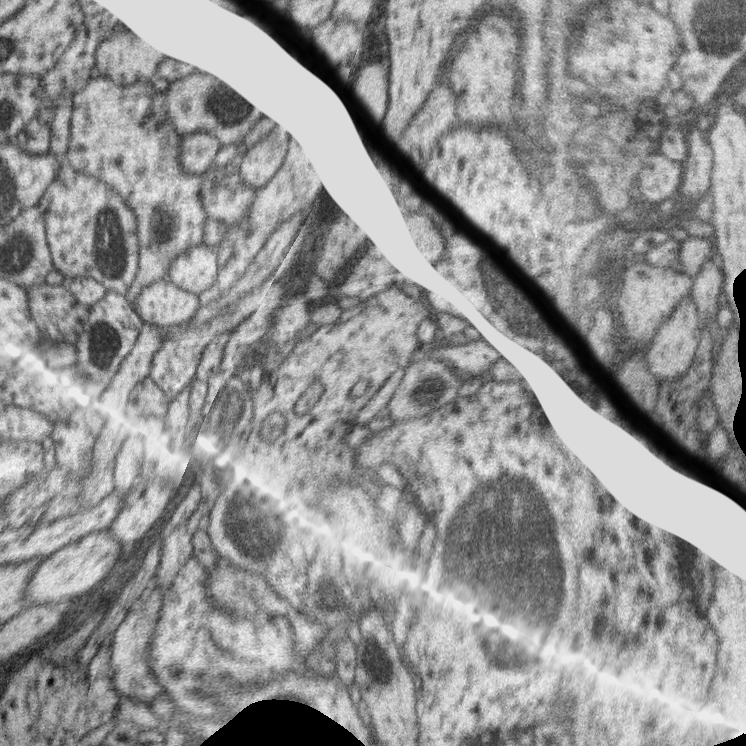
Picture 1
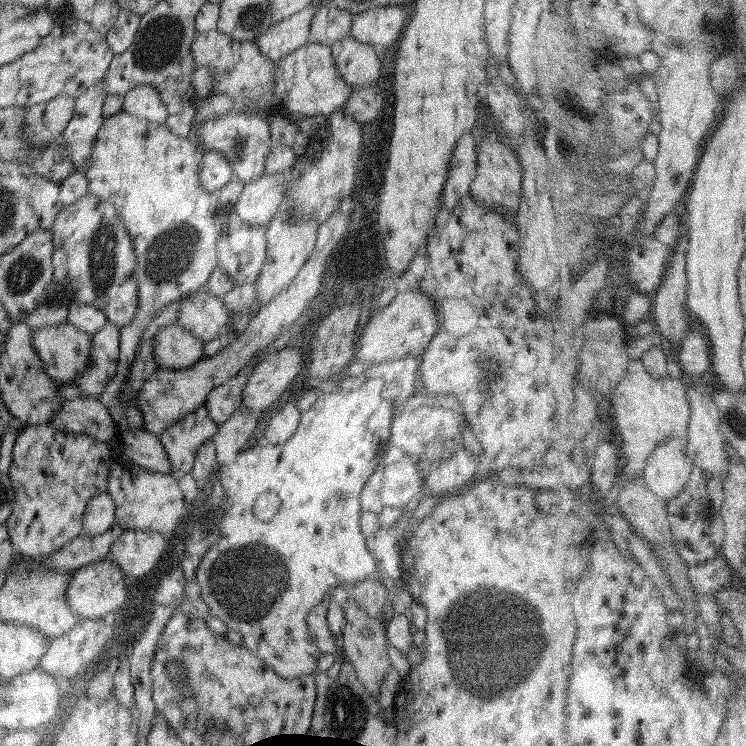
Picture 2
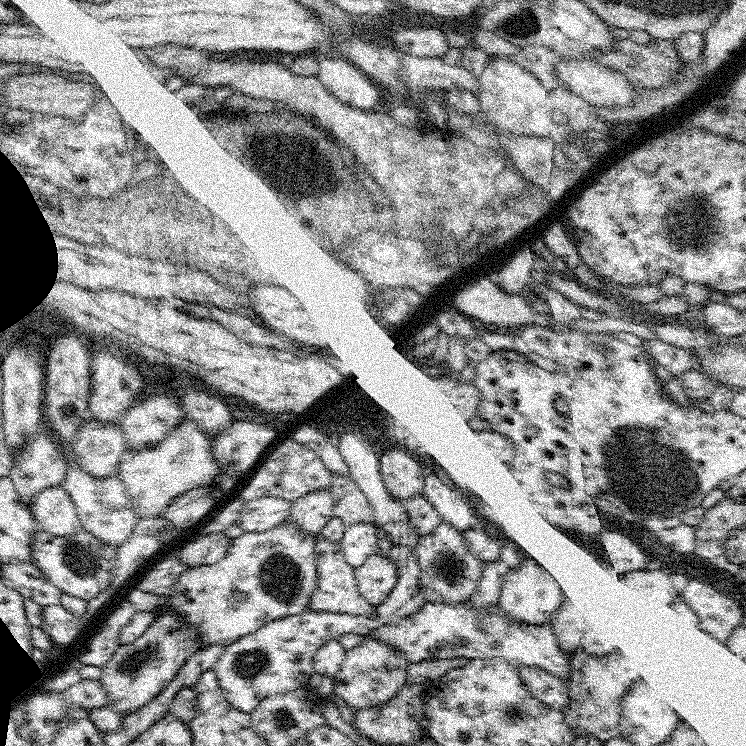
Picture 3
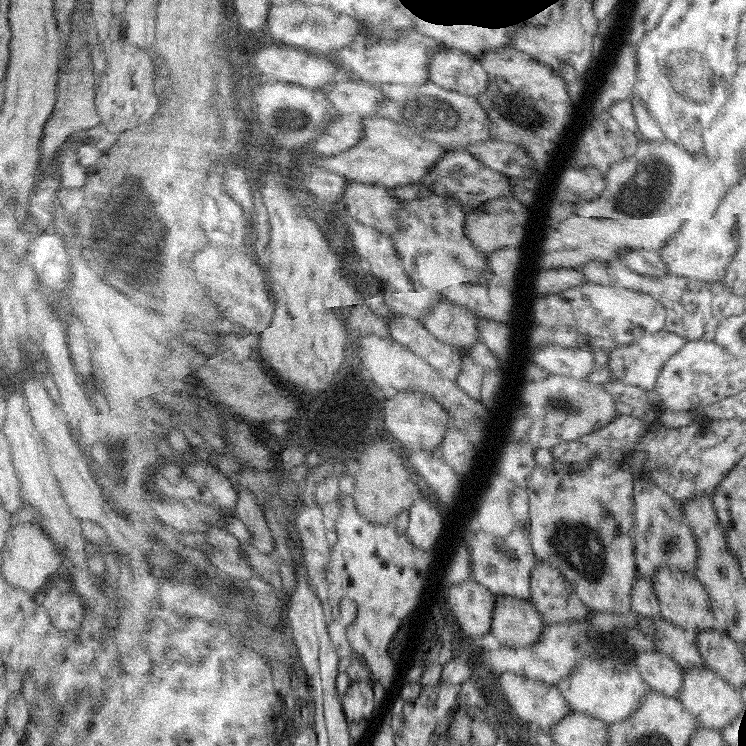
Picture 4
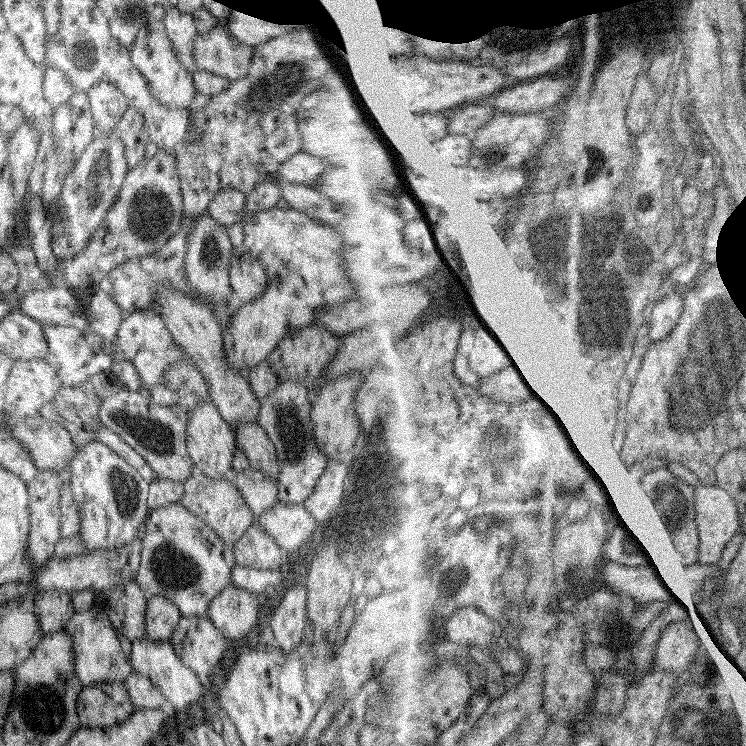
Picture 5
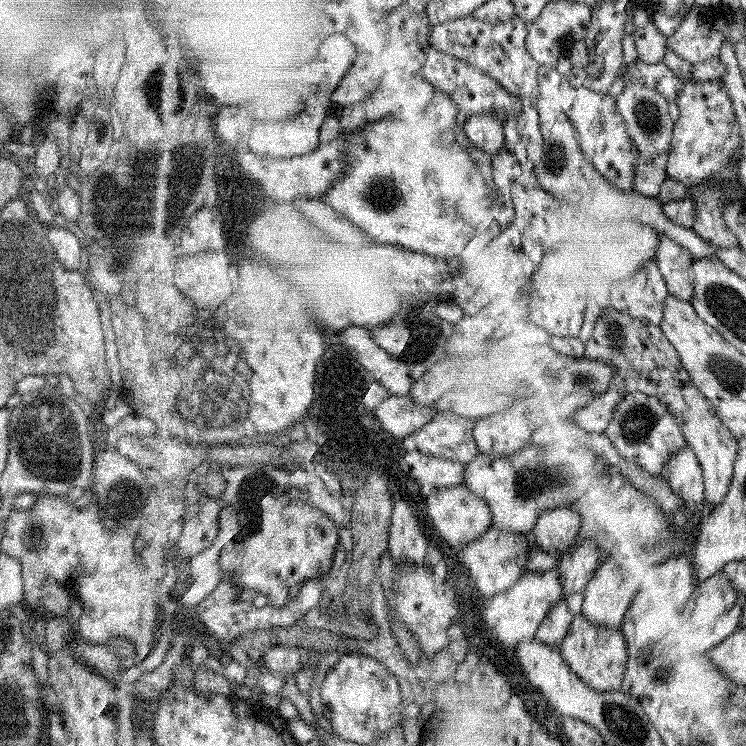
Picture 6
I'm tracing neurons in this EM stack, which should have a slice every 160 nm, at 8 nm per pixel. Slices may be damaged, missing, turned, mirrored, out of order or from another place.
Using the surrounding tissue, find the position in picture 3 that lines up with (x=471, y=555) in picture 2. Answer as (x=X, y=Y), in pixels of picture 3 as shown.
(x=612, y=238)

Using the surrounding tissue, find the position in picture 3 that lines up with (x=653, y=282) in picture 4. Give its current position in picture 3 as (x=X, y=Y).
(x=205, y=695)

